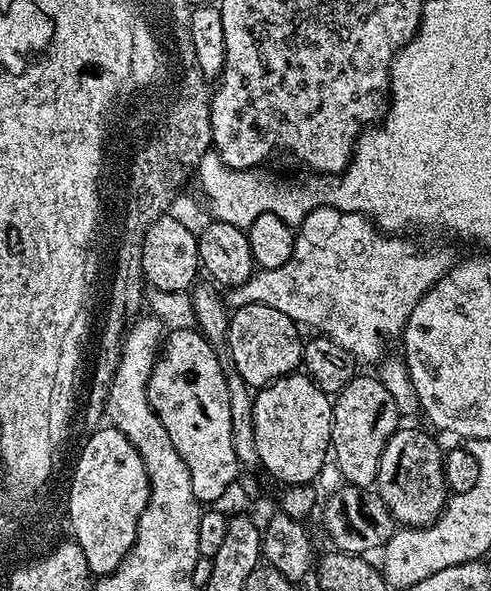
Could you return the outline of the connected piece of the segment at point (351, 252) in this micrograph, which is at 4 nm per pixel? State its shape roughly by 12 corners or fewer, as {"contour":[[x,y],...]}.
{"contour":[[319,206],[293,256],[226,291],[380,363],[451,271],[364,214]]}

